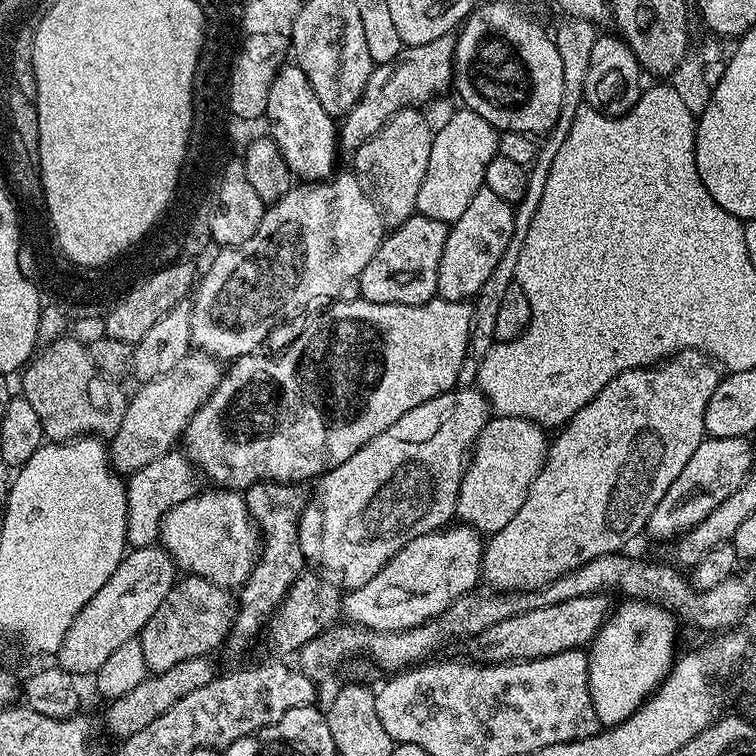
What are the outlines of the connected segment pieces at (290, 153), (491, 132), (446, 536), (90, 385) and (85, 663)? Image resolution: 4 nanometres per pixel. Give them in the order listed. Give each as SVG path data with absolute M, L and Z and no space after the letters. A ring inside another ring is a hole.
M295 66L281 68L270 86L268 99L267 131L272 140L282 150L286 166L290 166L293 177L300 182L319 182L329 179L337 171L336 152L338 153L338 124L318 102L318 94L310 86L306 74Z
M461 107L441 128L435 129L430 146L430 163L426 166L426 178L418 189L417 213L421 216L451 222L462 218L462 210L470 206L474 194L484 187L486 166L497 156L501 137L497 129L478 118L470 109Z
M459 522L414 538L414 542L402 546L402 550L398 550L398 554L394 554L394 558L390 558L390 562L386 562L386 566L382 566L382 570L370 578L370 582L343 593L343 619L355 627L369 628L375 632L401 632L433 620L455 600L473 591L481 583L480 563L484 561L485 543L485 537L472 525Z
M45 344L35 353L34 359L23 369L23 399L34 406L38 422L42 422L44 439L66 444L81 438L111 438L126 418L129 397L124 396L115 379L109 378L96 367L93 360L88 368L54 368L48 352L52 344Z
M163 547L131 549L120 565L110 574L106 586L82 606L58 653L59 667L77 677L91 677L125 642L137 639L140 631L150 622L150 614L162 606L178 579L178 565L171 553ZM177 572L177 573L176 573Z

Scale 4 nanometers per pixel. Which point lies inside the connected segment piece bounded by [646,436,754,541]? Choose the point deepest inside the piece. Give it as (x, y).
(718, 467)

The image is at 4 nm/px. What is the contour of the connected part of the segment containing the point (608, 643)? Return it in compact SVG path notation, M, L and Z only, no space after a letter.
M628 598L611 609L604 625L596 631L588 652L588 685L590 698L601 725L621 724L634 715L640 705L660 687L665 676L672 671L676 652L676 620L660 602L649 602L644 598Z

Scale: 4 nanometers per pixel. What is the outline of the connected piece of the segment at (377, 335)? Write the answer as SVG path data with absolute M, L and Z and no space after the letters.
M433 298L424 304L375 304L366 299L332 302L327 305L321 316L316 316L300 332L300 337L275 360L272 356L240 356L231 361L232 368L223 373L218 386L210 394L210 398L190 418L184 428L182 451L188 457L189 464L201 477L209 480L209 485L220 490L243 490L260 480L283 480L285 482L308 482L308 479L319 477L331 468L337 468L350 454L354 454L366 442L378 438L382 430L394 426L402 414L414 410L414 406L422 406L422 402L430 402L430 398L441 396L443 392L453 391L457 387L462 370L462 362L466 358L468 338L472 335L473 305L458 300L442 300Z

